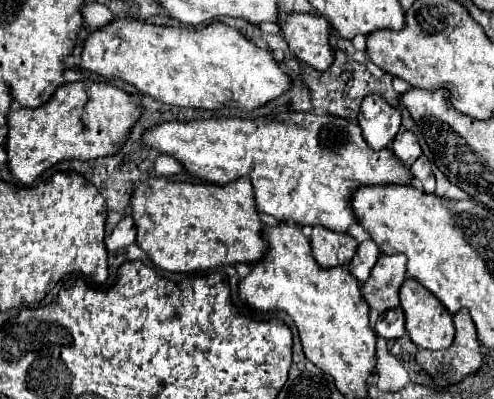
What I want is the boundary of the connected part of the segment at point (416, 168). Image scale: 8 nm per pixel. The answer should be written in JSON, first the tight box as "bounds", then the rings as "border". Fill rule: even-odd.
{"bounds":[408,156,434,192],"border":[[[420,156],[408,170],[418,188],[422,188],[424,192],[434,192],[434,174],[426,156]]]}

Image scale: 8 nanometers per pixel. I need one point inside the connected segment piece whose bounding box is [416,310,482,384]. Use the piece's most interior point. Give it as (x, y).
(464, 356)

